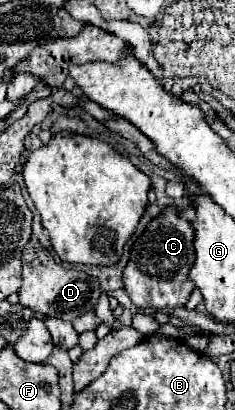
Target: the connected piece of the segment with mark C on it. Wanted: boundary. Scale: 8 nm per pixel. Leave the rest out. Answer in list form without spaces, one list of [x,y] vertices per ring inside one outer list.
[[[166,206],[156,218],[150,220],[140,238],[132,244],[130,260],[124,268],[124,290],[138,308],[156,308],[156,310],[174,310],[186,306],[194,284],[188,278],[194,256],[194,228],[188,220],[180,216],[176,206]]]

